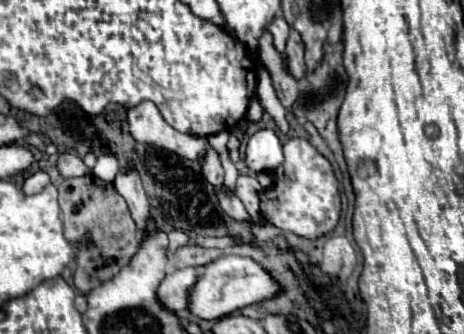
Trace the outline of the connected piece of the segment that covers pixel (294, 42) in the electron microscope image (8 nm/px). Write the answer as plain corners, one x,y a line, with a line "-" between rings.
291,28
291,32
289,32
285,54
287,54
287,70
291,72
291,76
293,76
293,78
301,80
301,78
305,76
303,42
301,42
301,36
299,36
299,32
297,32
295,28

